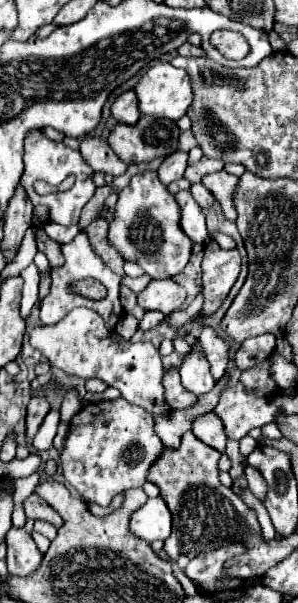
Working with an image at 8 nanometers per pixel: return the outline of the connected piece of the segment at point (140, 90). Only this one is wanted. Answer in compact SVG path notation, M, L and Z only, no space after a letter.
M156 63L150 67L134 87L138 95L138 109L142 115L150 117L164 117L178 121L182 115L186 115L186 109L192 103L192 87L190 87L190 77L184 69L176 69L170 63Z

